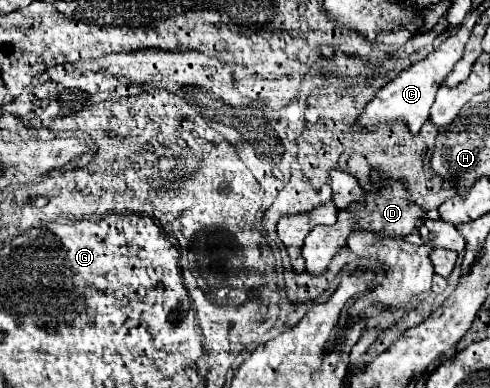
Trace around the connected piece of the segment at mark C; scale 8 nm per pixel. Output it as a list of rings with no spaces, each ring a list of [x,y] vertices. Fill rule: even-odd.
[[[462,23],[462,27],[454,35],[450,35],[444,43],[440,43],[430,55],[426,55],[422,61],[414,63],[412,67],[408,67],[406,71],[402,71],[398,77],[394,77],[392,81],[388,81],[374,95],[374,99],[366,105],[366,109],[362,111],[358,123],[362,127],[370,127],[370,125],[386,123],[386,121],[404,121],[404,123],[408,123],[408,127],[410,127],[412,133],[418,133],[420,127],[430,117],[430,107],[434,103],[438,87],[450,75],[450,71],[456,65],[456,61],[460,61],[462,55],[464,55],[464,45],[466,45],[466,41],[468,41],[468,37],[472,33],[470,25],[472,23]]]

